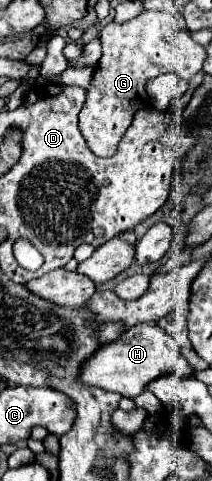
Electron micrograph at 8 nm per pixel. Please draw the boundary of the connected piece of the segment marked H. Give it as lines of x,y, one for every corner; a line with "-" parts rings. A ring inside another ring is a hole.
138,323
132,329
128,329
118,343
108,343
96,349
90,361
82,365
78,381
106,391
116,391
122,397
136,397
146,389
150,381
154,381
164,373
172,373
176,377
188,377
192,375
192,369
182,357
176,339
172,335
168,335
156,323

